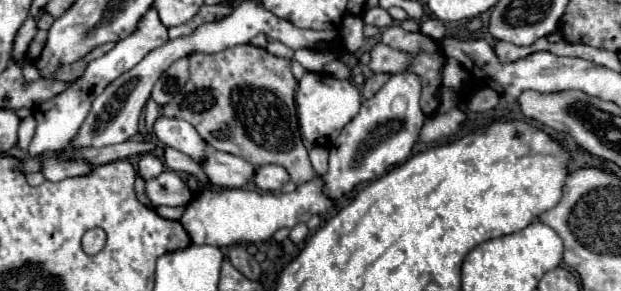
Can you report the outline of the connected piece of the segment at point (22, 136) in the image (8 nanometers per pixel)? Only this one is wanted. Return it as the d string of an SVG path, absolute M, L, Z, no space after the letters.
M29 115L25 119L21 119L21 127L19 127L19 149L27 149L31 143L31 137L35 135L35 117Z

